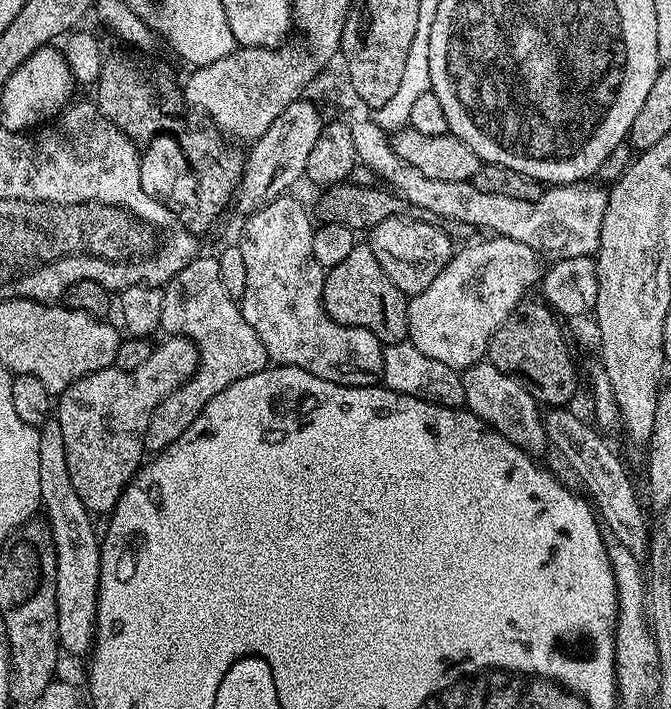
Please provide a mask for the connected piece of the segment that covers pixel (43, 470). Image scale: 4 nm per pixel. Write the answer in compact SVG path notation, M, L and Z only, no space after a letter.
M48 418L39 429L39 434L40 503L54 538L56 551L56 617L60 647L67 655L69 652L72 656L87 657L93 649L96 635L101 541L98 539L98 532L92 529L93 517L88 507L82 502L82 498L78 498L70 482L70 470L66 470L66 446L62 446L62 426L54 418Z

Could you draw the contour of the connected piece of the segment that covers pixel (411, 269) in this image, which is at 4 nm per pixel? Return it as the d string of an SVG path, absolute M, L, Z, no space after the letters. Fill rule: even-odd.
M391 216L386 218L386 222L378 222L378 226L370 229L369 236L372 237L367 237L366 243L374 250L374 258L378 258L390 282L394 282L398 290L402 290L405 296L411 298L426 290L426 286L430 286L430 282L434 282L434 278L438 278L441 270L452 261L454 240L439 223L429 222L427 219L408 219Z

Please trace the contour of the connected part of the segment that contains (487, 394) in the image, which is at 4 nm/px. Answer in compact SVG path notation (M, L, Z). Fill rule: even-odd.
M481 362L463 369L462 375L467 411L473 412L479 420L485 420L493 430L525 452L540 454L543 448L549 447L541 405L529 394L521 380L498 370L498 366L491 362Z

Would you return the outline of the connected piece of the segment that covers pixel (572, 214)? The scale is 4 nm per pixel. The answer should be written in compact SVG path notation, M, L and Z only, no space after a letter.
M364 118L361 124L353 123L351 127L357 161L373 177L380 179L381 176L385 180L381 181L396 195L403 196L411 207L413 204L414 207L429 212L424 213L429 217L439 218L444 222L469 224L473 230L489 228L489 233L514 238L514 242L522 242L535 252L549 252L552 258L561 260L592 256L600 247L600 231L608 205L608 193L603 187L600 189L598 185L592 184L596 182L552 186L537 200L482 194L482 190L478 190L470 182L438 182L438 178L426 178L426 174L414 170L414 166L402 162L402 158L394 154L389 137L371 119Z

